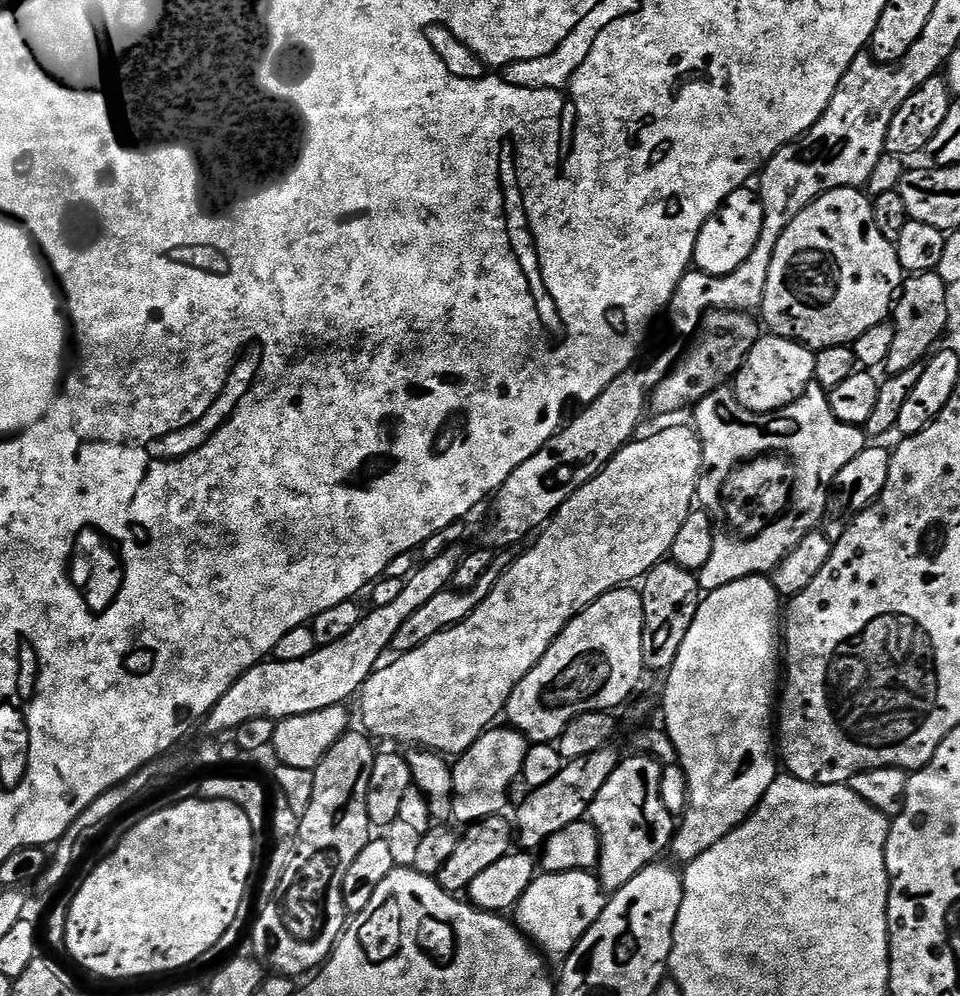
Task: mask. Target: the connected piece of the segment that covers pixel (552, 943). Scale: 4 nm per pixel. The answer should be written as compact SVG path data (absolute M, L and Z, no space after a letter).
M544 872L516 903L514 920L521 932L545 957L567 958L578 942L598 922L606 903L606 889L599 875L587 872Z

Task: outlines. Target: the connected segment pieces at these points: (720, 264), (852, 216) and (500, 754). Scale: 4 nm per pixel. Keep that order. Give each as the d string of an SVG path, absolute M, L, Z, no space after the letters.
M751 187L739 188L722 205L721 208L704 223L696 243L695 267L707 276L725 276L734 274L758 246L758 238L764 226L764 207L759 195L751 192Z
M858 188L830 190L806 206L778 240L766 282L763 323L768 323L775 335L797 340L813 350L843 344L851 346L866 330L874 330L874 326L885 323L893 315L894 301L905 279L896 246L879 232L874 222L872 200Z
M493 726L488 729L487 732L483 732L478 738L478 742L474 742L474 746L470 746L460 757L452 764L452 777L454 778L454 798L452 799L452 820L458 822L461 820L461 825L467 826L470 824L475 824L477 820L485 820L488 816L498 816L505 811L504 807L508 804L508 787L511 786L515 780L519 781L521 779L522 773L524 771L524 763L526 762L526 756L530 747L530 741L524 737L523 734L516 731L515 728L511 726Z

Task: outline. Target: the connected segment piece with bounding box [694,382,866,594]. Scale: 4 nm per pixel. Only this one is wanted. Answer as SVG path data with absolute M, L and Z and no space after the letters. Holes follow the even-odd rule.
M811 383L802 396L799 396L793 404L787 404L784 408L779 408L777 412L755 412L746 410L742 402L737 398L735 391L731 387L725 386L715 388L706 398L702 398L699 404L695 405L696 421L694 427L696 433L700 436L700 445L702 446L702 466L700 467L700 476L724 476L732 468L734 462L740 458L746 458L746 454L756 454L762 450L770 448L784 448L794 452L798 458L784 458L784 462L768 462L766 464L766 480L762 490L754 490L756 496L756 506L750 516L750 526L722 526L726 522L734 522L734 518L728 518L720 513L720 507L724 498L722 498L722 484L724 478L700 478L700 487L698 489L698 504L703 511L714 518L716 529L714 530L714 554L710 554L710 562L702 566L698 573L701 593L707 594L718 590L722 586L730 586L730 582L738 582L742 578L751 576L762 576L776 571L776 567L783 562L786 554L806 538L806 534L817 531L821 527L824 519L824 511L828 508L828 493L832 483L838 478L838 472L845 469L858 454L866 447L866 432L863 427L855 424L842 422L834 414L834 410L828 401L828 392L818 383ZM778 468L782 468L782 474L786 472L786 480L796 482L790 486L780 486L788 488L786 498L780 498L776 492L776 480L778 480Z

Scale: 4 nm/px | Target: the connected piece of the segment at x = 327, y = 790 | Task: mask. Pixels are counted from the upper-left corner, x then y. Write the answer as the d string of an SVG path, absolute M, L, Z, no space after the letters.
M349 730L342 738L338 738L338 742L334 742L334 746L330 746L330 750L314 770L314 798L310 798L310 806L300 818L300 840L296 844L296 855L286 866L278 890L267 901L268 905L261 910L260 917L252 928L251 951L255 959L267 965L273 973L293 978L315 973L331 956L349 923L350 913L346 899L348 871L374 836L370 814L366 810L370 774L374 774L374 762L378 755L378 748L371 742L373 743L363 731Z

